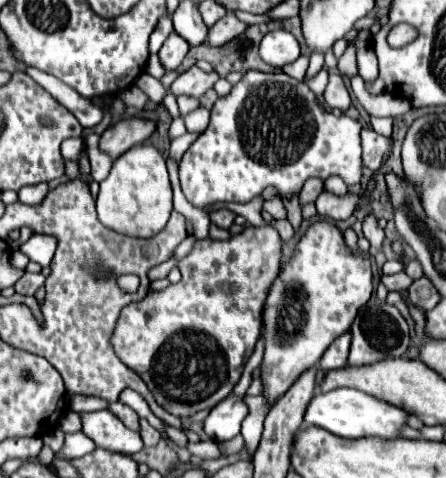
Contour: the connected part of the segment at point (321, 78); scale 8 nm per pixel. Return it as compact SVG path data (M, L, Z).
M322 68L318 74L314 74L312 78L308 78L306 84L308 84L308 88L320 98L322 92L324 92L324 88L326 88L326 84L328 84L328 72Z

